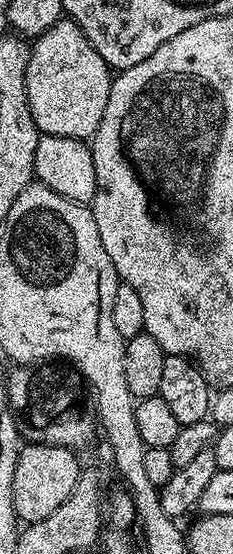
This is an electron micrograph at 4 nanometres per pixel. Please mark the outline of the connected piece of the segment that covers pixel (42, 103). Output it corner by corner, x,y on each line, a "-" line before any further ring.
56,21
32,42
27,63
27,103
31,103
31,115
43,135
92,139
103,111
107,111
112,86
109,65
103,63
103,55
91,47
75,22

